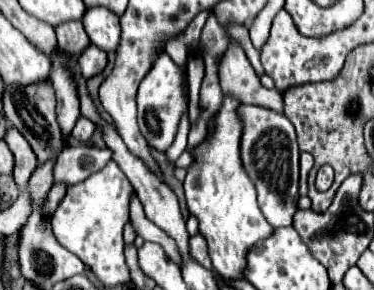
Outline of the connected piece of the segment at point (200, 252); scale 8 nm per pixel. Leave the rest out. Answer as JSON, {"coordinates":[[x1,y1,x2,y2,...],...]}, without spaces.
{"coordinates":[[201,235,191,237,189,251,191,251,191,257,193,257,197,263,201,263,205,269,211,271,211,259,209,259,209,255,207,255,207,243,205,243,205,239,203,239]]}

